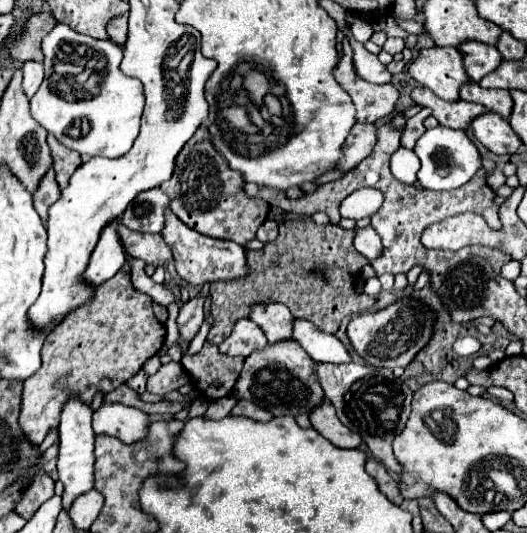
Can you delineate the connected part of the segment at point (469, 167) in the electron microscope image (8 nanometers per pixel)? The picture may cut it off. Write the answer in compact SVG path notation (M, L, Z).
M437 125L435 129L427 129L417 141L415 153L421 159L421 169L417 173L417 179L421 187L431 191L457 189L465 185L471 177L475 177L475 173L481 169L481 155L463 129L447 129L441 125Z

